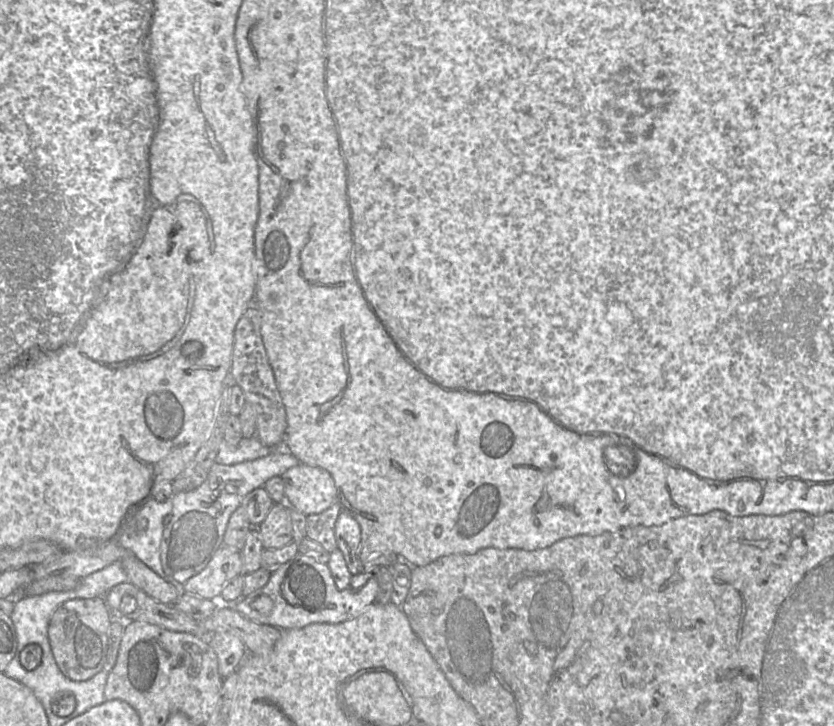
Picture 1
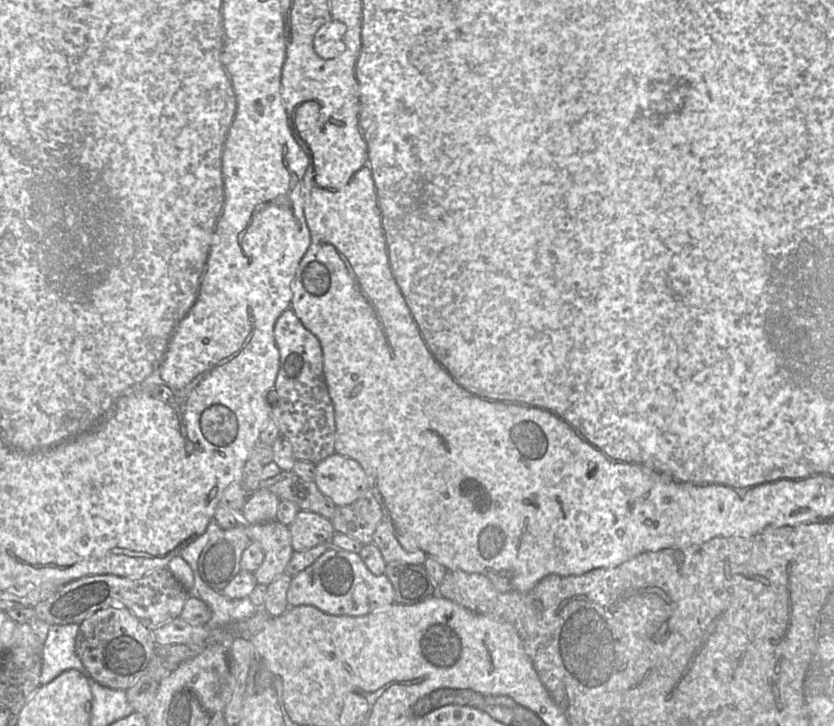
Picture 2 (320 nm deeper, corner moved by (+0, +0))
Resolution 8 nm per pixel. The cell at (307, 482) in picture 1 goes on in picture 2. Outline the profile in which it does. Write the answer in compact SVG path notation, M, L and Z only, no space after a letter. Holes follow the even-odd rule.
M336 453L316 464L314 482L336 506L349 505L369 491L361 465Z

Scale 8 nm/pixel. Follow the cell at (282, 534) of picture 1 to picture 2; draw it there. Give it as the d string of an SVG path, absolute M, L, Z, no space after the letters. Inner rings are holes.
M302 509L289 525L289 530L294 551L308 550L328 542L336 533L330 519Z

